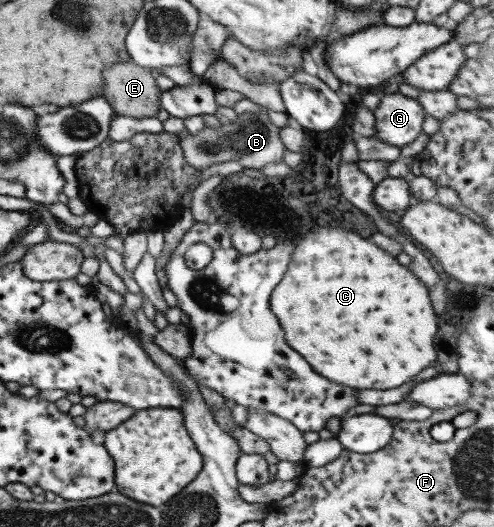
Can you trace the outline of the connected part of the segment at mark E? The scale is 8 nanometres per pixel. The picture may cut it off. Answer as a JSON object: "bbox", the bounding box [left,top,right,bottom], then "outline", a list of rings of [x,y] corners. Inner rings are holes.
{"bbox":[102,62,161,118],"outline":[[[121,62],[111,65],[109,70],[103,70],[102,97],[113,108],[115,115],[129,116],[131,118],[155,117],[159,106],[161,90],[157,88],[156,77],[133,62]]]}

